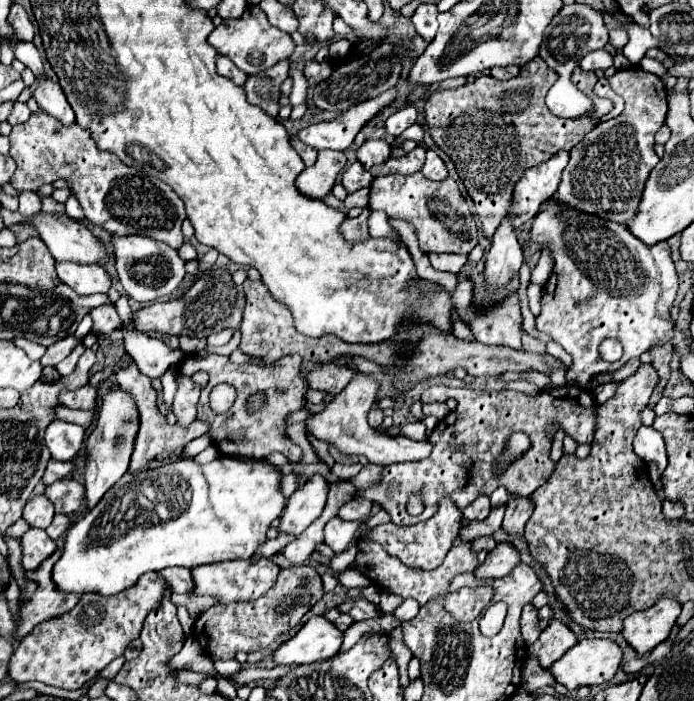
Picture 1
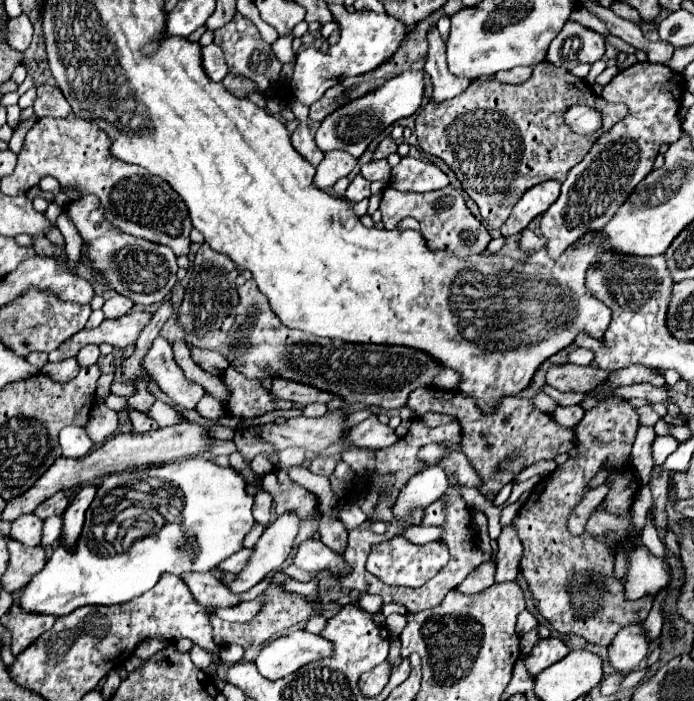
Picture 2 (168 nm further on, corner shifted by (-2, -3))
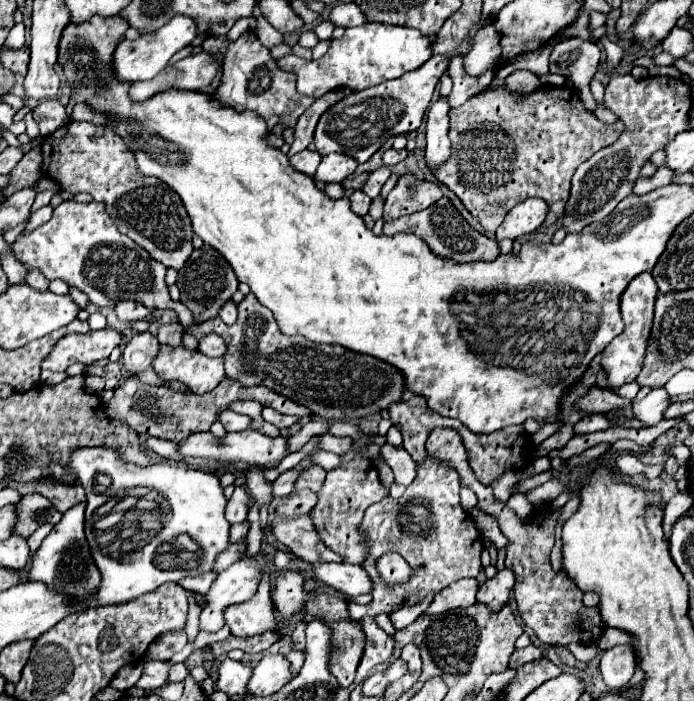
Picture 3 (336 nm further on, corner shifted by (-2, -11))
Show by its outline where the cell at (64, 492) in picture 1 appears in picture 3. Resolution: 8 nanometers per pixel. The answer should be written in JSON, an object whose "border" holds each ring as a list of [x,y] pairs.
{"border":[[[28,494],[18,504],[18,524],[14,532],[28,538],[36,528],[40,528],[40,524],[58,524],[60,518],[62,514],[50,504],[48,498],[40,494]]]}

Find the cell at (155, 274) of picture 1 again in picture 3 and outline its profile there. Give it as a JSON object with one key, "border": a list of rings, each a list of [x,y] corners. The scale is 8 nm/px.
{"border":[[[74,200],[63,201],[46,224],[14,242],[14,254],[26,268],[40,268],[48,280],[60,278],[80,288],[96,306],[114,306],[120,300],[136,300],[152,310],[180,306],[168,294],[166,266],[120,234],[100,202],[79,206]]]}

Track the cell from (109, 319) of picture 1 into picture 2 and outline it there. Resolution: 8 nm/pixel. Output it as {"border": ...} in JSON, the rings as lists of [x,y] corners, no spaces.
{"border":[[[114,296],[114,298],[110,298],[110,300],[104,302],[102,310],[104,310],[106,318],[118,318],[118,316],[128,314],[132,306],[134,306],[134,302],[130,298],[126,298],[126,296]]]}

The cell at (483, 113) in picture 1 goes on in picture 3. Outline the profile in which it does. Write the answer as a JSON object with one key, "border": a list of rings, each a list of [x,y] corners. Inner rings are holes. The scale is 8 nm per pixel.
{"border":[[[498,84],[488,92],[472,96],[466,104],[450,110],[450,142],[452,156],[436,168],[438,182],[446,184],[468,208],[468,212],[480,220],[486,232],[496,232],[506,214],[520,202],[530,196],[538,196],[550,204],[548,218],[544,226],[556,222],[570,194],[570,178],[576,168],[586,162],[598,150],[616,142],[620,132],[624,132],[624,122],[616,120],[614,124],[600,122],[594,112],[586,110],[580,94],[572,86],[560,86],[556,92],[552,86],[542,86],[532,94],[524,94],[520,100],[504,86]],[[466,170],[466,180],[460,172]]]}

